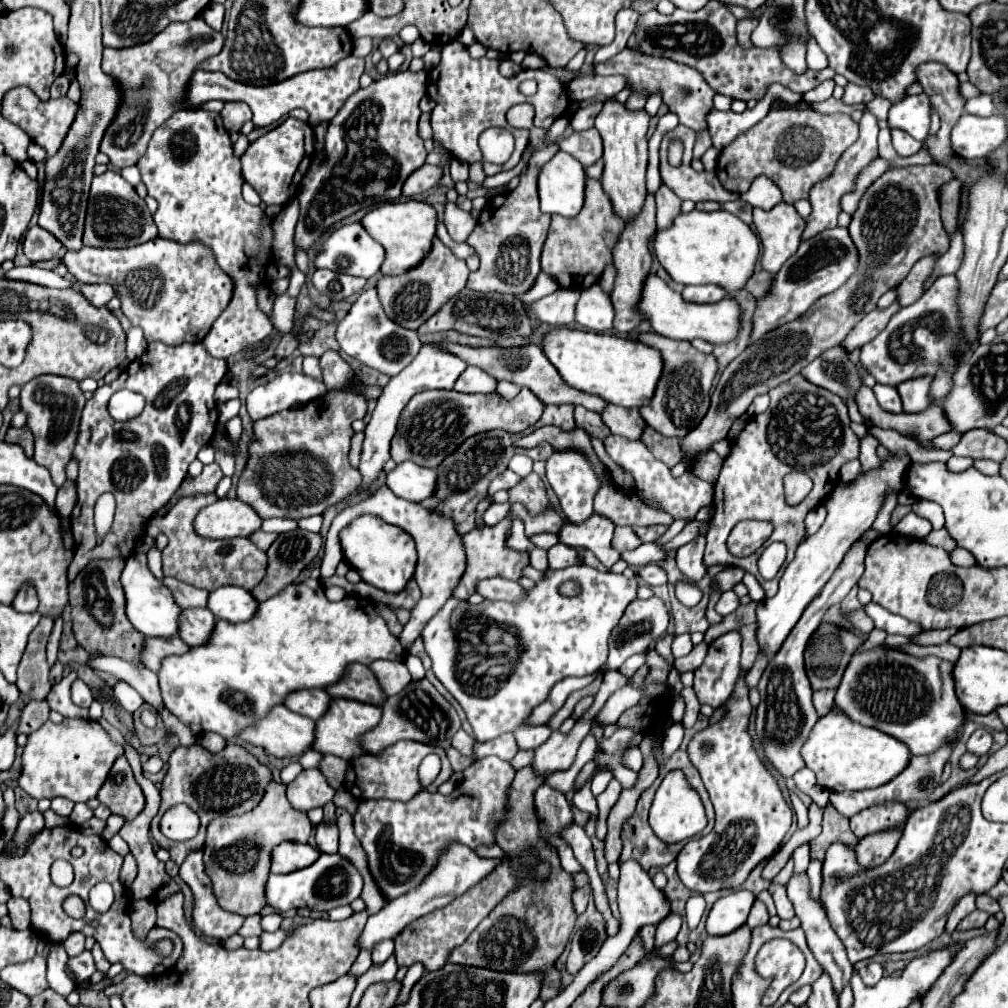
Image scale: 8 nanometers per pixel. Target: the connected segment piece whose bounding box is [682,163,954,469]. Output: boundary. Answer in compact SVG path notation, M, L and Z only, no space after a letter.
M918 165L904 169L888 169L862 197L856 215L848 227L850 237L858 251L858 271L836 291L824 295L808 309L808 315L770 331L766 339L746 347L720 375L720 381L712 393L712 403L700 425L682 439L686 469L690 467L692 455L710 449L714 441L726 439L732 423L746 413L756 395L768 393L780 383L798 375L810 361L824 351L836 347L844 335L872 309L878 299L900 285L910 273L914 263L926 255L942 257L948 251L950 237L940 221L938 187L954 179L952 171L938 165Z

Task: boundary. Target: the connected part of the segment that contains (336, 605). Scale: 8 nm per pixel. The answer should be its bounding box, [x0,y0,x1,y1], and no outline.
[158,579,406,739]

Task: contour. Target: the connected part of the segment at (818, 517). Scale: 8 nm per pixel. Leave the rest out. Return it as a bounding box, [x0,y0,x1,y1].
[804,505,826,537]

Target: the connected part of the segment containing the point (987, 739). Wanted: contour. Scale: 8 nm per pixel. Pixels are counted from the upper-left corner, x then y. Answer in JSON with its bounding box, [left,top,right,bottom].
[966,727,992,757]

